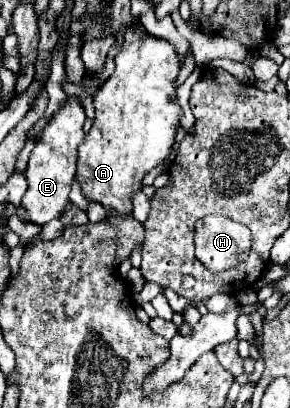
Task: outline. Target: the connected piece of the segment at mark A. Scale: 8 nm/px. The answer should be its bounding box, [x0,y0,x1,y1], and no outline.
[77,26,181,214]

